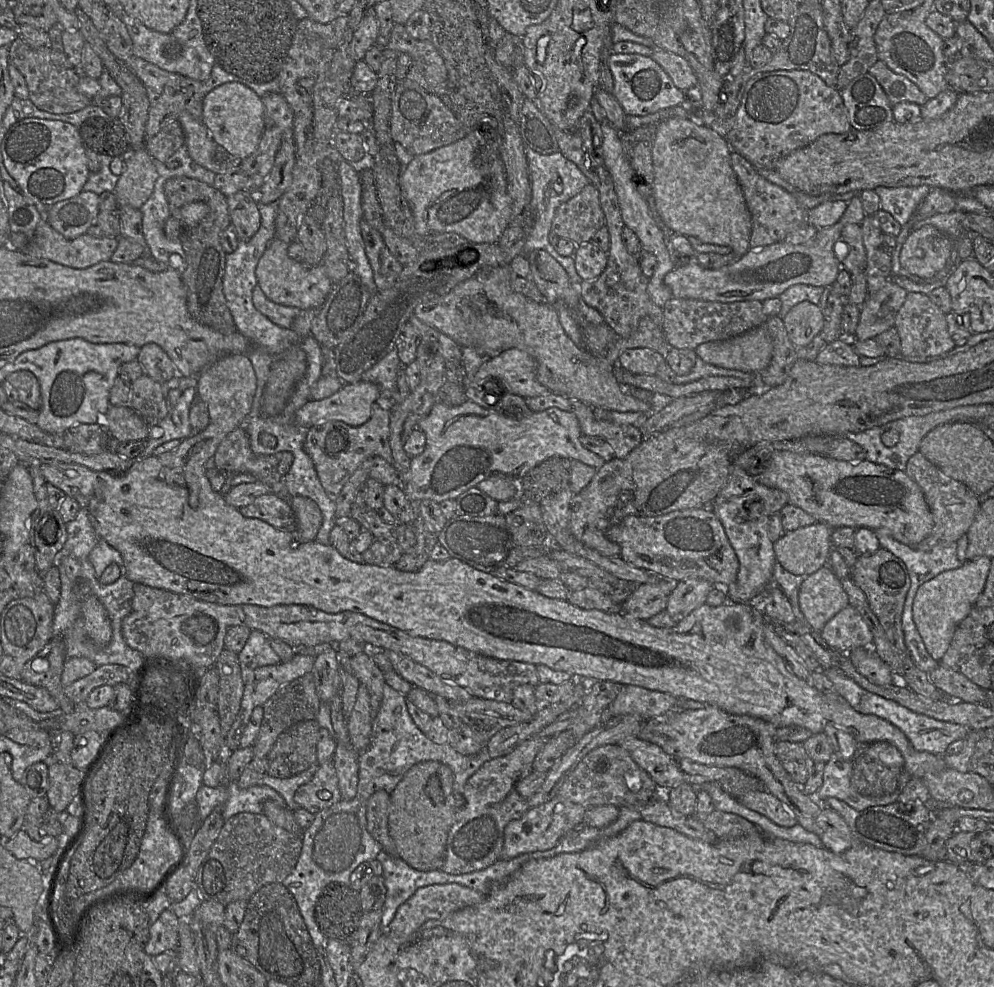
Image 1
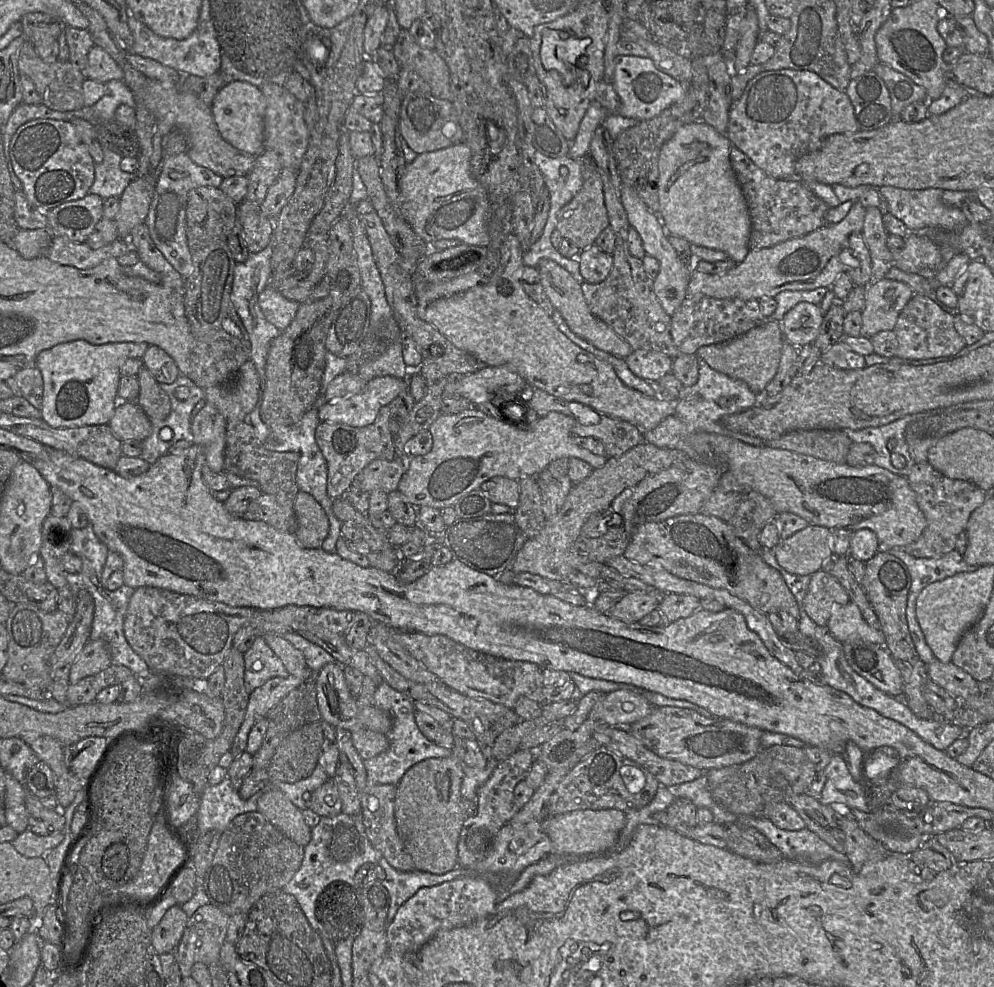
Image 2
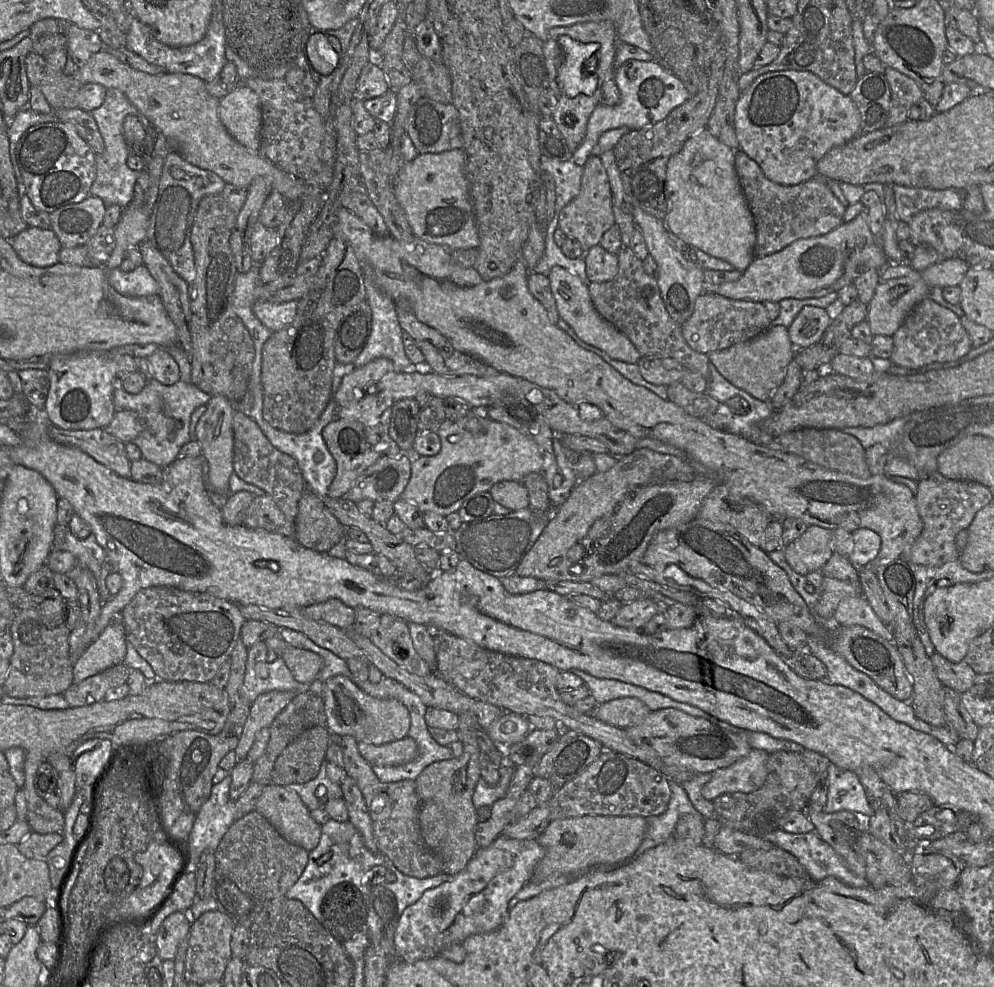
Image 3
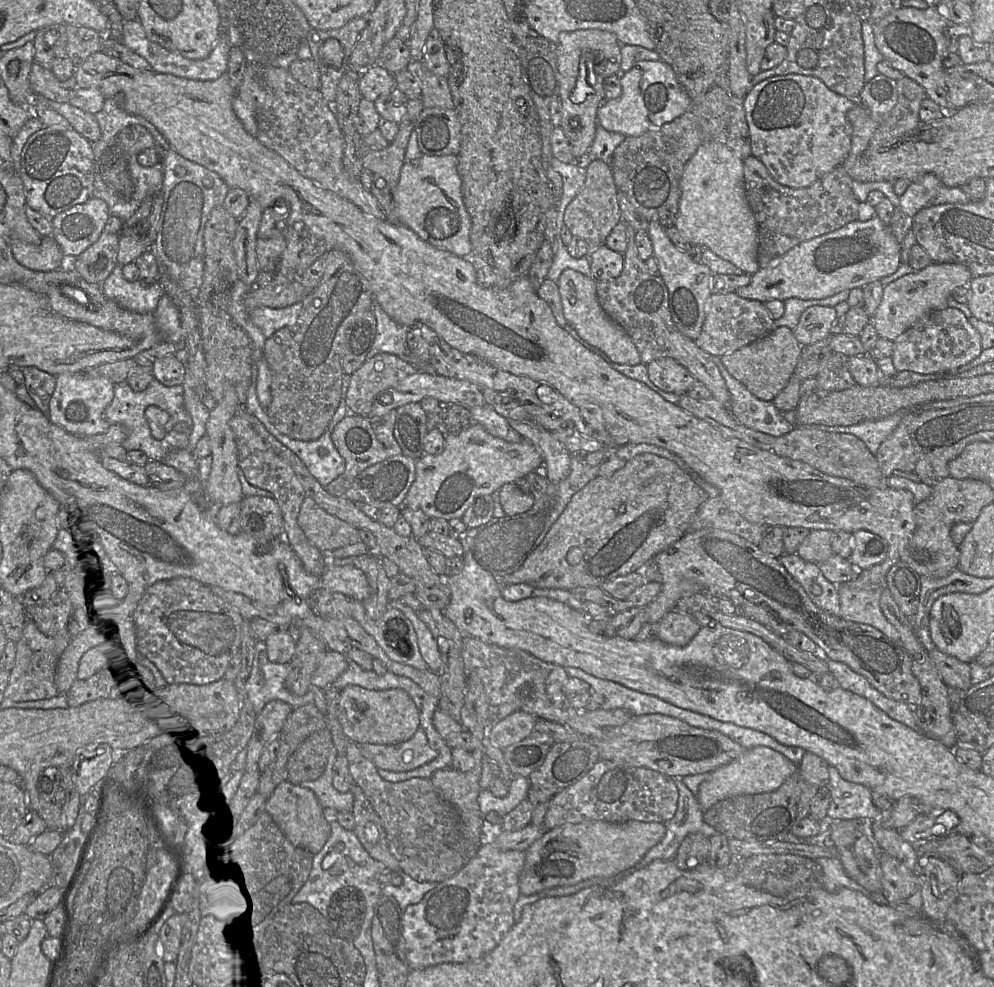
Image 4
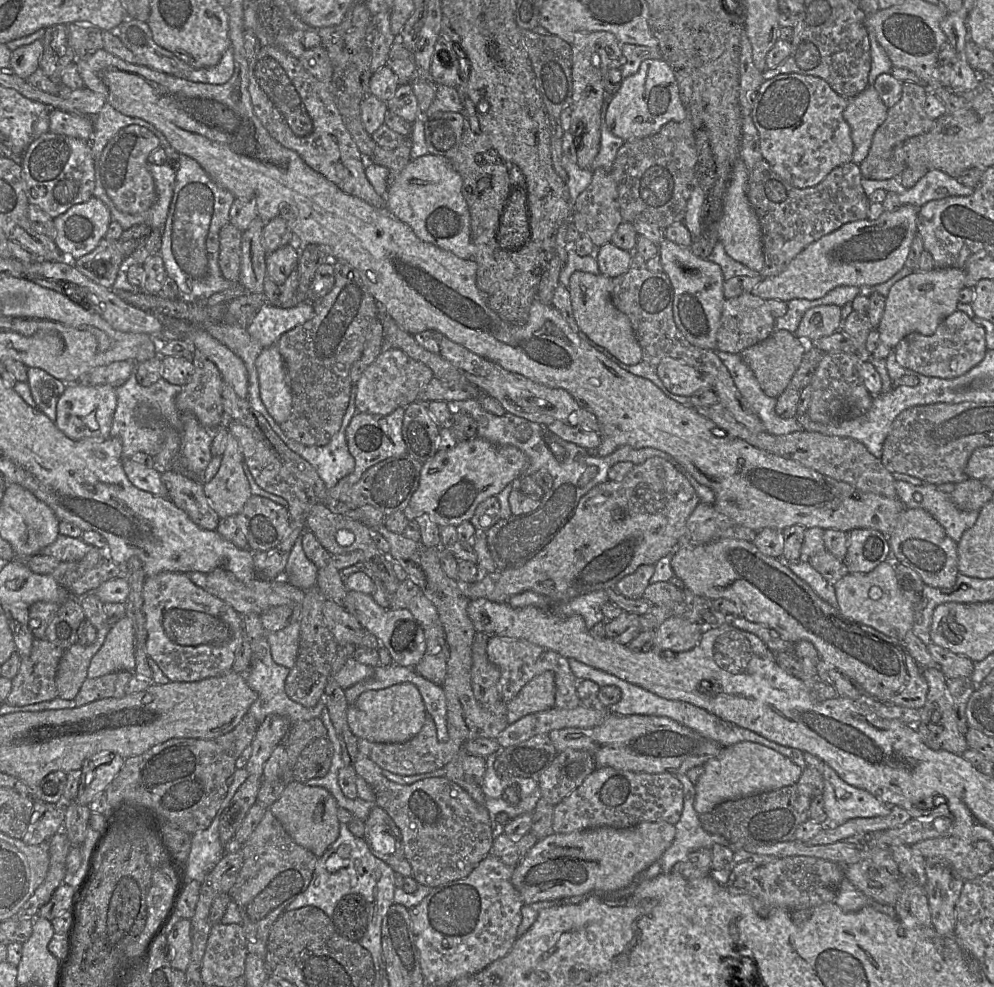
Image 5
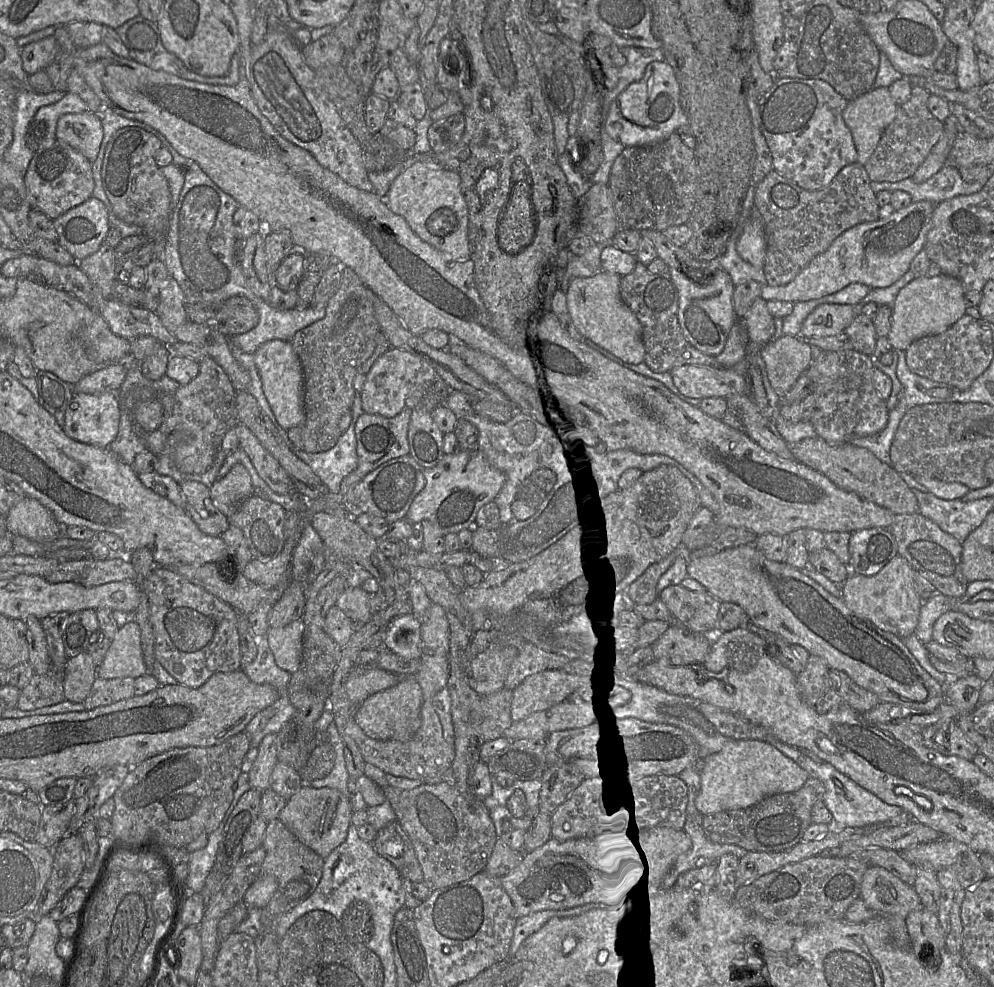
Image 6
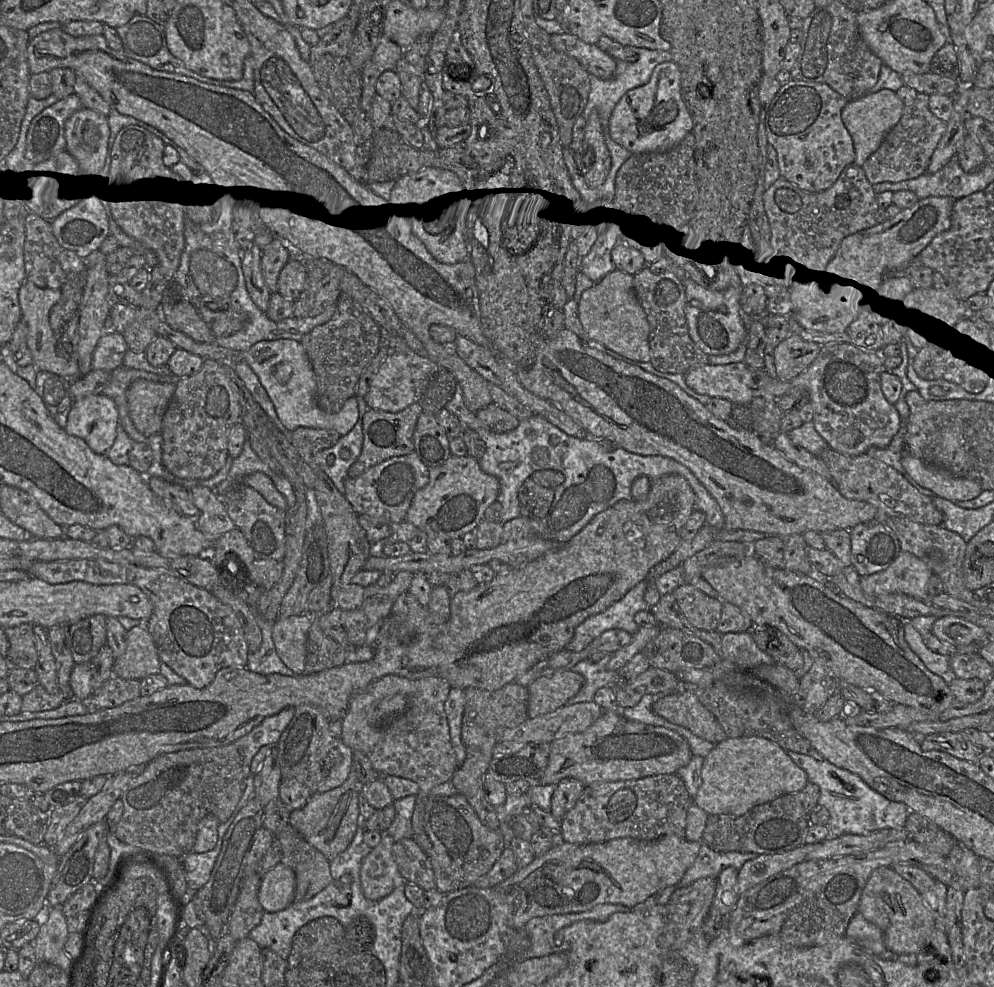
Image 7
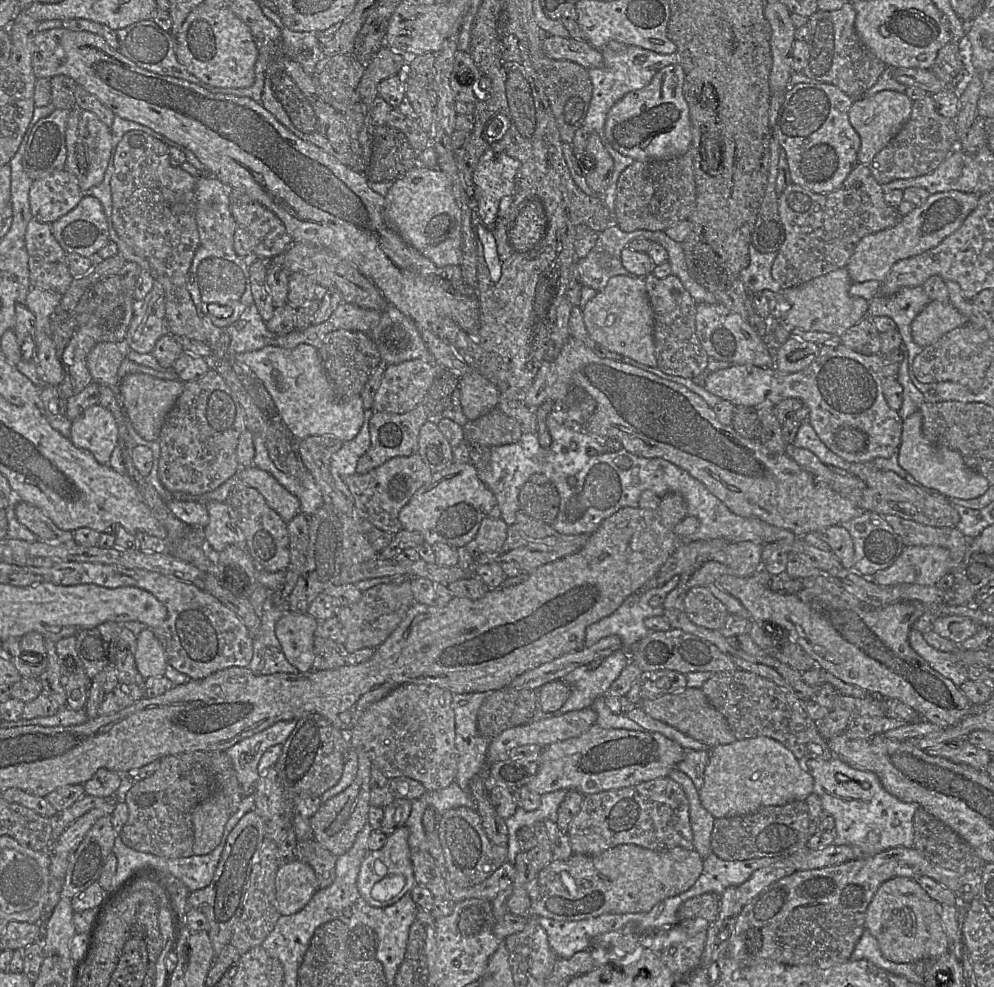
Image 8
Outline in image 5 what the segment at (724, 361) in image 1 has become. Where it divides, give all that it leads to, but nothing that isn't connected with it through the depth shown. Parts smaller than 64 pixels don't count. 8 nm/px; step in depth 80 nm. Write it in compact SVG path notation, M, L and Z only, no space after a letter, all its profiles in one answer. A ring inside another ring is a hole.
M776 329L767 339L743 350L740 355L751 369L763 392L779 397L789 386L807 350L808 344L788 330Z

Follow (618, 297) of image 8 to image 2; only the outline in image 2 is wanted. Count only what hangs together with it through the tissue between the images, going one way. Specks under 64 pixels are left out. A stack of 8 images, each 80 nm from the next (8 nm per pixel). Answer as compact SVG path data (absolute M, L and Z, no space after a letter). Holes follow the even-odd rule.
M541 259L536 265L536 269L545 293L554 308L561 313L569 328L577 336L586 340L597 349L622 359L625 359L633 352L630 344L618 336L612 327L592 314L584 298L581 284L565 268L553 260Z

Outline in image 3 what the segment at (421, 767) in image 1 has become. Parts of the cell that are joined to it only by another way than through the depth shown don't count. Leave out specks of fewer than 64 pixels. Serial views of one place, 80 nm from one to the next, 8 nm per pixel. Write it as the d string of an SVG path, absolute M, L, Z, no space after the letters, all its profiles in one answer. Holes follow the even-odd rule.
M471 712L458 715L458 741L462 743L463 753L459 757L434 762L428 765L414 780L416 792L421 800L421 835L429 849L439 857L443 864L443 874L456 875L468 864L477 851L475 831L478 823L476 808L472 801L475 787L481 778L479 756L481 751L476 740L476 731L481 729L476 716Z

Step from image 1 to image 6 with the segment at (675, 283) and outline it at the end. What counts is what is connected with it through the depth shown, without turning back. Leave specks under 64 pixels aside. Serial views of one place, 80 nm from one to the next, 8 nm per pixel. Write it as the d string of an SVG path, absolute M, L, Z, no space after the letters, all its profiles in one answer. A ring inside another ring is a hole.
M929 201L912 202L884 219L847 229L791 282L783 286L763 285L761 297L766 301L796 303L835 293L851 283L861 283L870 288L890 286L909 271L911 261L924 249L935 205Z

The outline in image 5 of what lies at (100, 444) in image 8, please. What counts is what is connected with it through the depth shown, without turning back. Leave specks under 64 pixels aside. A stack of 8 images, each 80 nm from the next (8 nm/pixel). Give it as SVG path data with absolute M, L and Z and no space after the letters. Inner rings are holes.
M80 381L66 384L67 387L57 402L56 426L72 440L107 439L111 433L117 406L116 388L108 384L89 385Z

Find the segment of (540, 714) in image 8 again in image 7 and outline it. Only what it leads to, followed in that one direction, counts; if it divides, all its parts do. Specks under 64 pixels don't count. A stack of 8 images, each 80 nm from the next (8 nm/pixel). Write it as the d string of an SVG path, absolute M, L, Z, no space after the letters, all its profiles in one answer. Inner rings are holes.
M603 654L598 660L581 661L572 668L574 672L584 677L585 682L580 691L570 698L567 704L594 701L594 695L598 689L607 686L614 687L618 671L607 669L611 654Z

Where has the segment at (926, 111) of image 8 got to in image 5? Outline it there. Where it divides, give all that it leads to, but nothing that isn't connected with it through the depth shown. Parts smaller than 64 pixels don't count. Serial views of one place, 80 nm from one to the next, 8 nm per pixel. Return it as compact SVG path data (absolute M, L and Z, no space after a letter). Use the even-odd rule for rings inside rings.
M908 81L902 84L900 100L896 105L888 109L885 121L874 133L867 157L859 164L862 176L865 179L885 180L898 178L907 169L902 143L911 137L928 132L935 124L935 120L929 118L924 111L924 103L928 95L926 90L922 86Z

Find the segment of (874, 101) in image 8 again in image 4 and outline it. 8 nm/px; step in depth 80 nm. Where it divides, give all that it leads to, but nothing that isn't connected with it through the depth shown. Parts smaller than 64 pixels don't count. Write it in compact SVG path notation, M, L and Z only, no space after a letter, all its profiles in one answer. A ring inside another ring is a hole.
M860 103L847 112L852 125L852 140L849 156L858 157L869 146L878 124L871 118L870 112Z

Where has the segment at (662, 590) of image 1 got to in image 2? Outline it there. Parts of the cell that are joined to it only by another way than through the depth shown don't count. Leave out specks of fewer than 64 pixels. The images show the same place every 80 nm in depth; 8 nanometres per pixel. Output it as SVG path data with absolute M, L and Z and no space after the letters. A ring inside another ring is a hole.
M645 592L627 593L610 611L610 616L624 623L637 623L659 608L660 597Z

